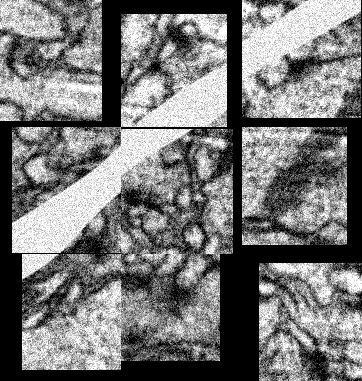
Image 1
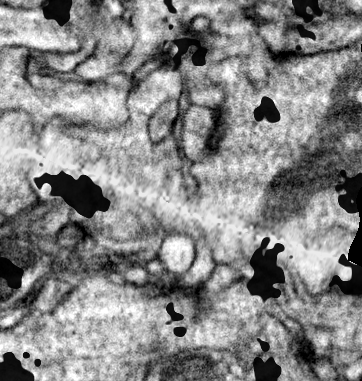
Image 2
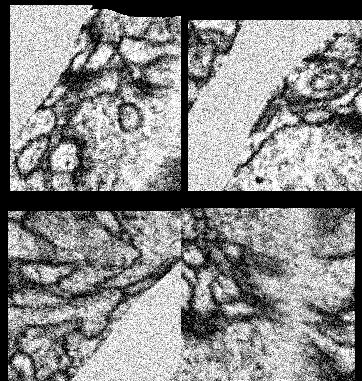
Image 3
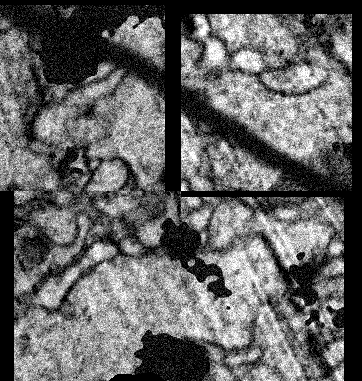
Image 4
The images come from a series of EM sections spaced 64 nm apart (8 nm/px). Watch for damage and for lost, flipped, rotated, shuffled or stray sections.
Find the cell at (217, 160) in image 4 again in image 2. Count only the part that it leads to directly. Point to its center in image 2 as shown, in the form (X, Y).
(196, 149)

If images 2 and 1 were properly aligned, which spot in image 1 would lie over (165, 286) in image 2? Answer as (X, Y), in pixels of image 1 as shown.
(143, 275)

